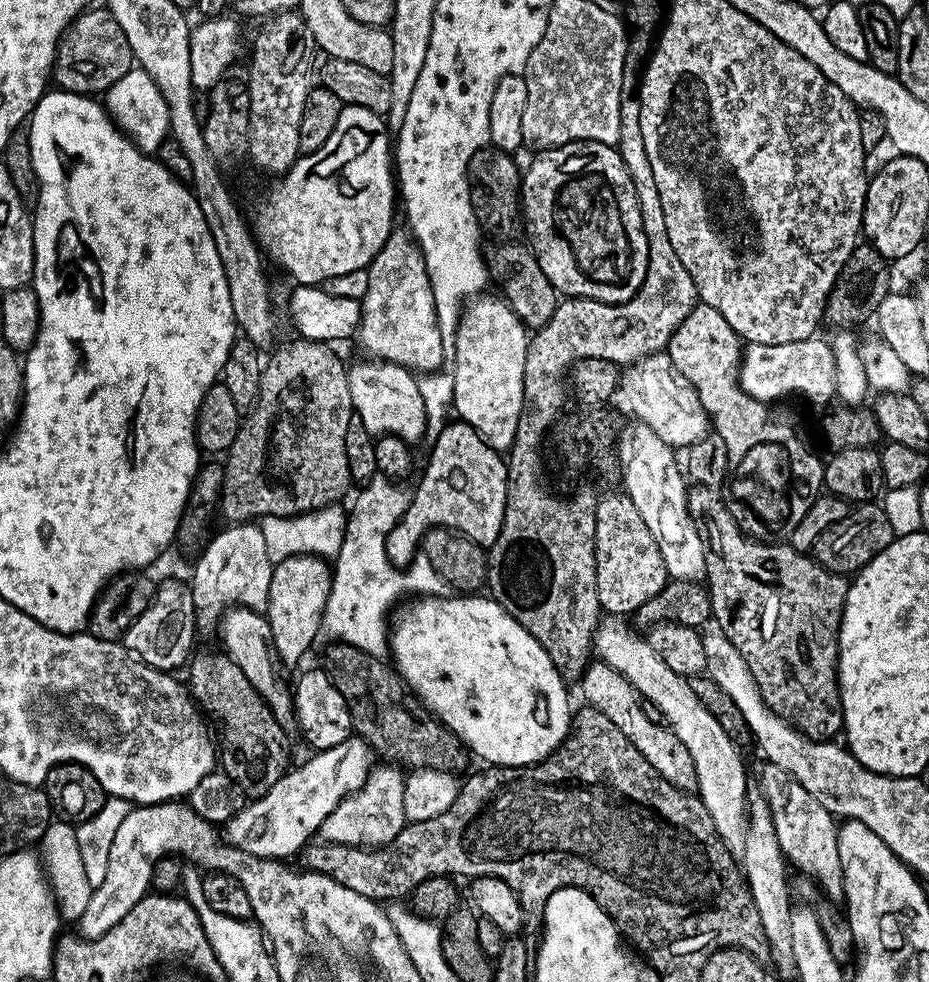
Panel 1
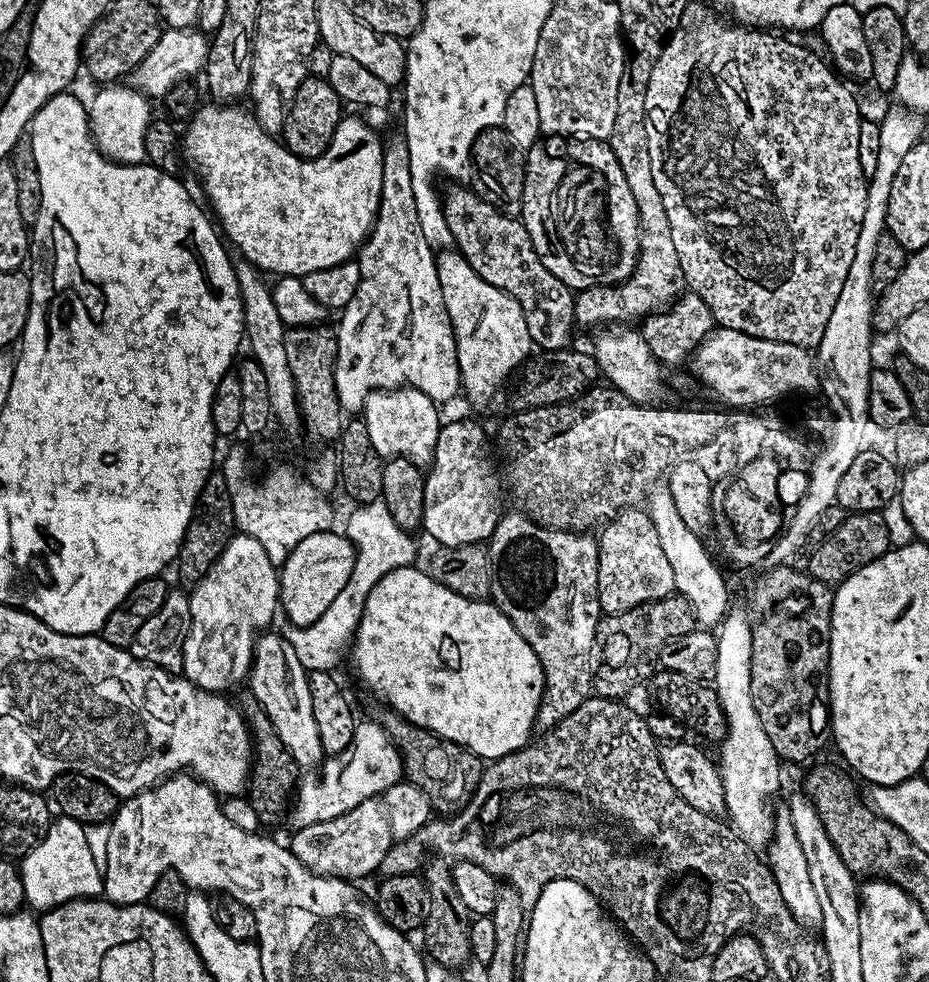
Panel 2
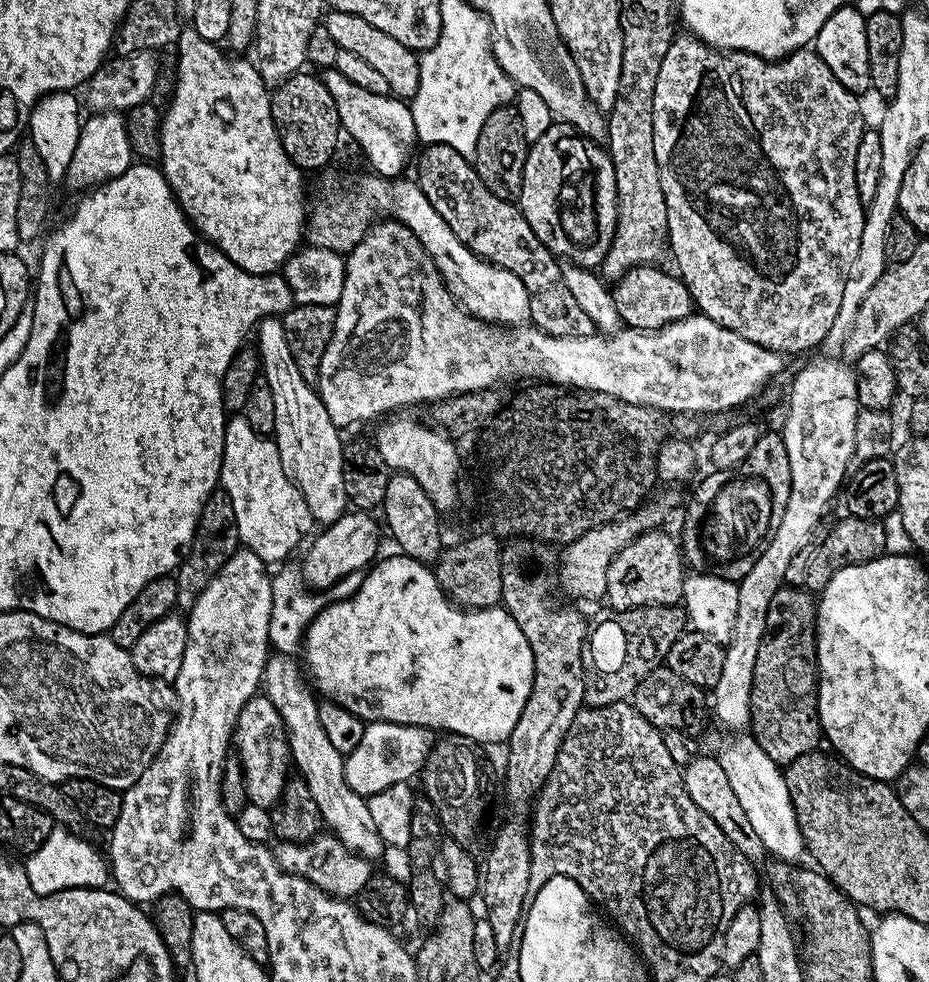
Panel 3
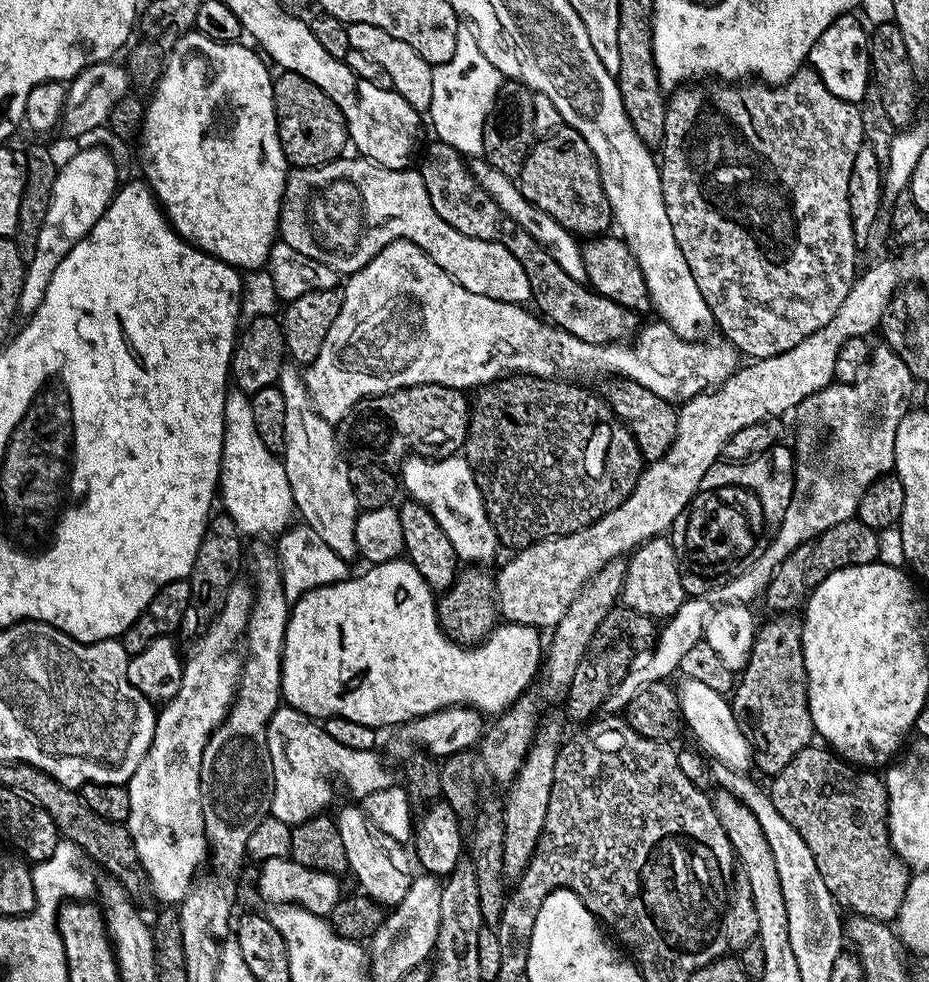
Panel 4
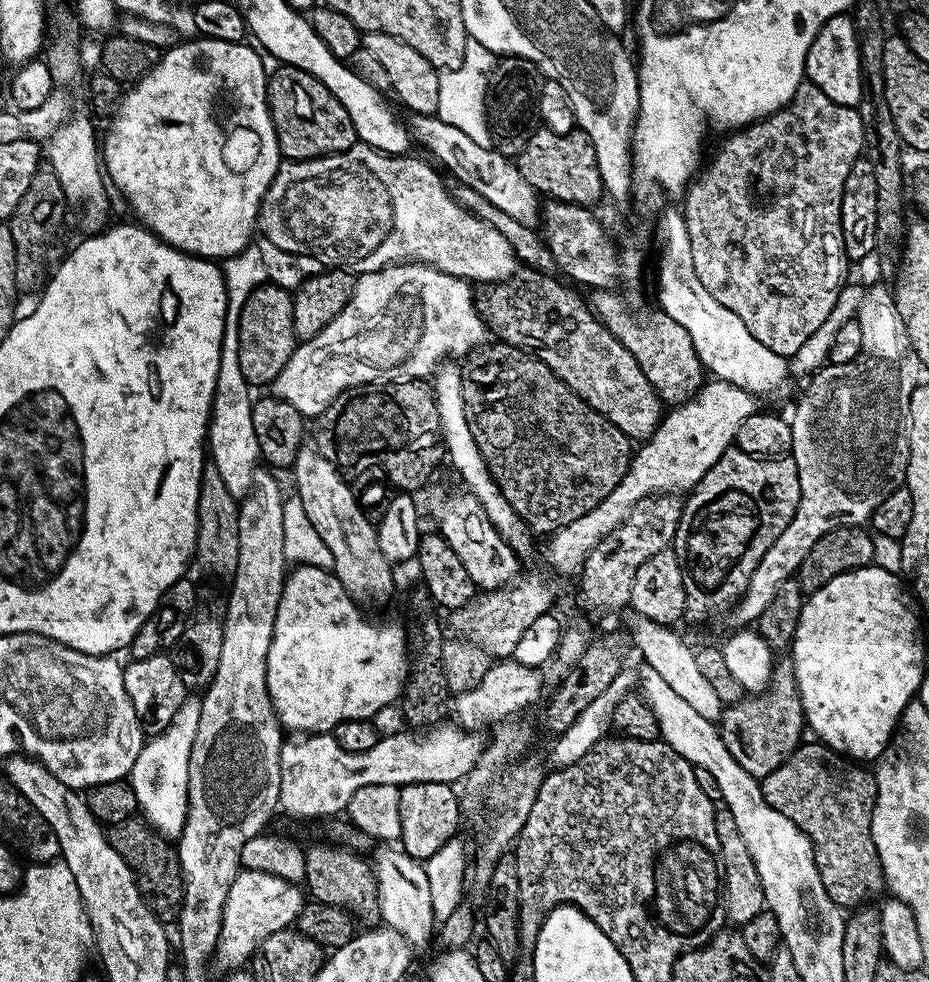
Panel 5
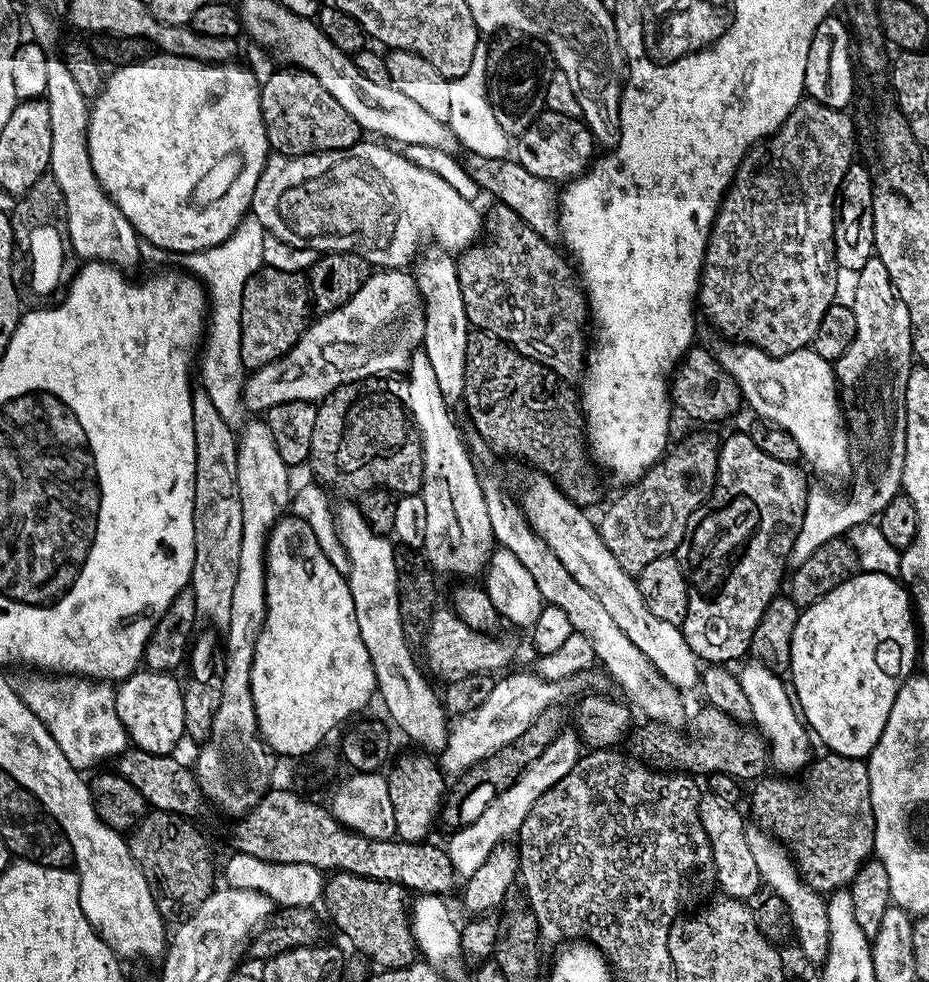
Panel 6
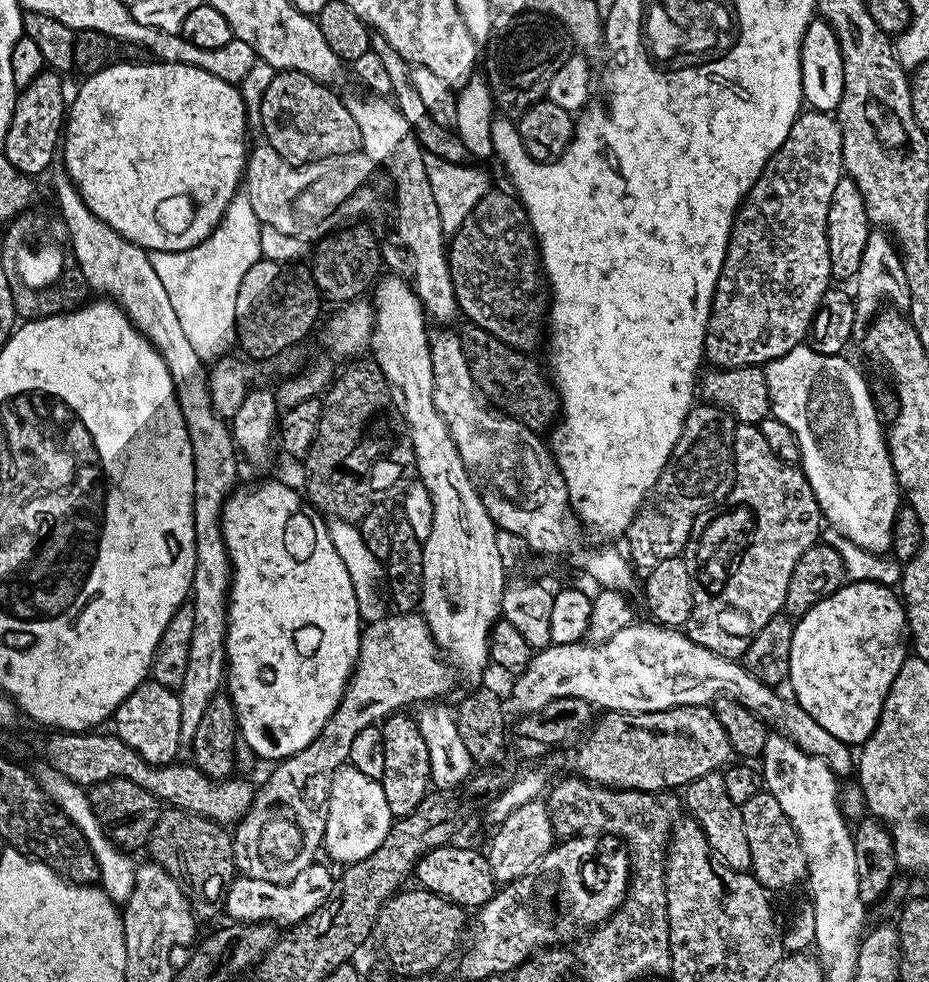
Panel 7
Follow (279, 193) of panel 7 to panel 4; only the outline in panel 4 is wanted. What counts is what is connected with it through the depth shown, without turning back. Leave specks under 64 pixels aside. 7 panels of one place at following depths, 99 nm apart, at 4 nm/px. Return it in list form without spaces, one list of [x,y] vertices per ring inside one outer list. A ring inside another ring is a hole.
[[[348,159],[332,160],[313,168],[293,167],[289,171],[280,203],[278,236],[283,244],[294,246],[294,250],[298,250],[298,254],[306,254],[306,258],[326,262],[330,270],[351,274],[362,270],[362,266],[369,264],[390,242],[408,240],[418,245],[442,271],[450,274],[452,280],[474,294],[482,294],[507,304],[523,305],[532,300],[530,282],[526,278],[526,270],[522,270],[522,262],[518,262],[518,258],[514,258],[514,254],[510,254],[510,250],[506,250],[506,246],[498,241],[470,238],[454,230],[454,226],[442,222],[442,218],[438,218],[438,210],[434,210],[430,202],[430,194],[426,194],[426,186],[419,171],[411,167],[390,170],[372,160]]]

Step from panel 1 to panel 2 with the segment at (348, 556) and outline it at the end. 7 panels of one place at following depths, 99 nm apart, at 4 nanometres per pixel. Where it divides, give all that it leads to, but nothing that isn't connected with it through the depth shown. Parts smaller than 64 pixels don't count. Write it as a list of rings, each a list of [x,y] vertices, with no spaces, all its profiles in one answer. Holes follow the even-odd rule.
[[[383,499],[375,500],[372,504],[361,504],[353,509],[348,516],[346,529],[348,539],[356,547],[356,561],[350,574],[350,582],[346,582],[346,586],[338,590],[334,602],[330,602],[330,607],[326,609],[326,614],[322,614],[318,622],[310,625],[312,632],[304,636],[304,644],[320,644],[320,652],[328,656],[328,664],[332,664],[332,660],[338,660],[336,648],[347,649],[353,643],[370,590],[374,590],[374,586],[383,576],[390,574],[390,570],[409,567],[415,563],[415,537],[398,526],[394,518],[390,518],[390,510],[386,510]]]

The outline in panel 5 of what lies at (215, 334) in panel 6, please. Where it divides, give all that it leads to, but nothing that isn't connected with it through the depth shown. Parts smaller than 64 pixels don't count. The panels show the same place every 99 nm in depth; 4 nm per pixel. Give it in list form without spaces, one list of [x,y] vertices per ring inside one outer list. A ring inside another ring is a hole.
[[[249,246],[242,249],[238,255],[228,257],[223,261],[222,271],[228,291],[228,313],[222,338],[218,382],[212,399],[212,419],[208,422],[206,448],[210,453],[213,467],[218,470],[218,474],[222,474],[222,482],[226,482],[226,490],[230,490],[232,496],[243,498],[248,495],[248,490],[252,487],[252,475],[258,470],[261,455],[258,438],[254,434],[253,389],[246,382],[246,378],[242,378],[242,366],[238,366],[240,311],[252,291],[268,280],[268,275],[266,266],[262,266],[262,254],[256,246]]]

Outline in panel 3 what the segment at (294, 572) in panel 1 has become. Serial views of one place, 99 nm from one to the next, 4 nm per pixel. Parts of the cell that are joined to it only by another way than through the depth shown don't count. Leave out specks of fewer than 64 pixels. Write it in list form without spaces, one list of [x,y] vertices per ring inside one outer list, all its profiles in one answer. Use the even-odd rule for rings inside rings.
[[[348,510],[333,524],[327,525],[321,531],[324,533],[309,546],[304,562],[302,561],[305,583],[313,589],[314,587],[331,589],[344,576],[367,569],[377,559],[376,551],[380,548],[380,532],[382,536],[381,525],[378,520],[376,525],[374,517],[375,515],[359,510]]]

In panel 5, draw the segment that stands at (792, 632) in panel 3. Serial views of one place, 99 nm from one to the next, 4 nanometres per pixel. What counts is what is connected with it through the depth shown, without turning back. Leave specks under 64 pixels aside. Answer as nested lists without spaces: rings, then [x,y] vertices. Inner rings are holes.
[[[777,659],[772,665],[772,683],[759,694],[745,695],[736,704],[729,704],[720,713],[720,736],[726,750],[734,754],[734,762],[746,770],[746,774],[763,778],[774,774],[799,749],[800,735],[806,732],[804,707],[800,701],[798,682],[791,659]]]

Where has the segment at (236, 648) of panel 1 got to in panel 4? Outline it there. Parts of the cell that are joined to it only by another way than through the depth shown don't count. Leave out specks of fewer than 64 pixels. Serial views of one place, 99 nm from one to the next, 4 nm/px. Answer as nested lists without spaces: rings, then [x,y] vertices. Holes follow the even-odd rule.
[[[348,804],[340,813],[335,813],[334,819],[338,826],[338,834],[342,838],[342,850],[346,850],[349,871],[351,875],[356,876],[361,886],[359,889],[386,908],[395,907],[406,896],[414,877],[412,871],[410,872],[412,864],[405,845],[390,838],[390,834],[382,834],[382,830],[378,830],[378,826],[370,822],[363,807],[356,805],[355,808],[354,805]]]

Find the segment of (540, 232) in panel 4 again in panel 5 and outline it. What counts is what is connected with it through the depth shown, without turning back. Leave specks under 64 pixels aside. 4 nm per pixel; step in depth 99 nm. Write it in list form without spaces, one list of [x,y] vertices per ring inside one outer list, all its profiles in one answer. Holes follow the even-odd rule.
[[[414,114],[408,122],[411,135],[455,177],[459,184],[470,186],[478,194],[486,198],[503,213],[509,214],[515,221],[527,228],[536,228],[542,218],[542,202],[539,193],[523,178],[521,170],[515,161],[502,155],[496,149],[479,146],[472,138],[467,137],[456,126],[441,119],[439,116]]]

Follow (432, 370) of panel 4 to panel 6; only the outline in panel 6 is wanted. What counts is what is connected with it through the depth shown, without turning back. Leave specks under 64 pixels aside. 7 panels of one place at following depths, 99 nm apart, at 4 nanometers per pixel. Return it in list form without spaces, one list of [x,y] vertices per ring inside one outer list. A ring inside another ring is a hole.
[[[376,270],[369,275],[368,281],[358,290],[358,294],[354,294],[354,298],[350,298],[350,302],[346,302],[338,310],[323,313],[320,320],[313,319],[300,335],[300,341],[294,345],[282,358],[278,358],[274,362],[270,362],[266,366],[255,369],[245,379],[244,382],[244,407],[249,413],[264,414],[268,409],[278,406],[282,402],[298,402],[299,400],[307,400],[309,402],[319,402],[325,396],[329,396],[336,388],[342,387],[343,384],[351,384],[353,382],[368,382],[371,376],[384,376],[387,372],[403,373],[407,369],[408,363],[412,361],[413,352],[417,351],[424,343],[424,300],[420,297],[420,287],[416,285],[415,275],[409,274],[404,270]]]

